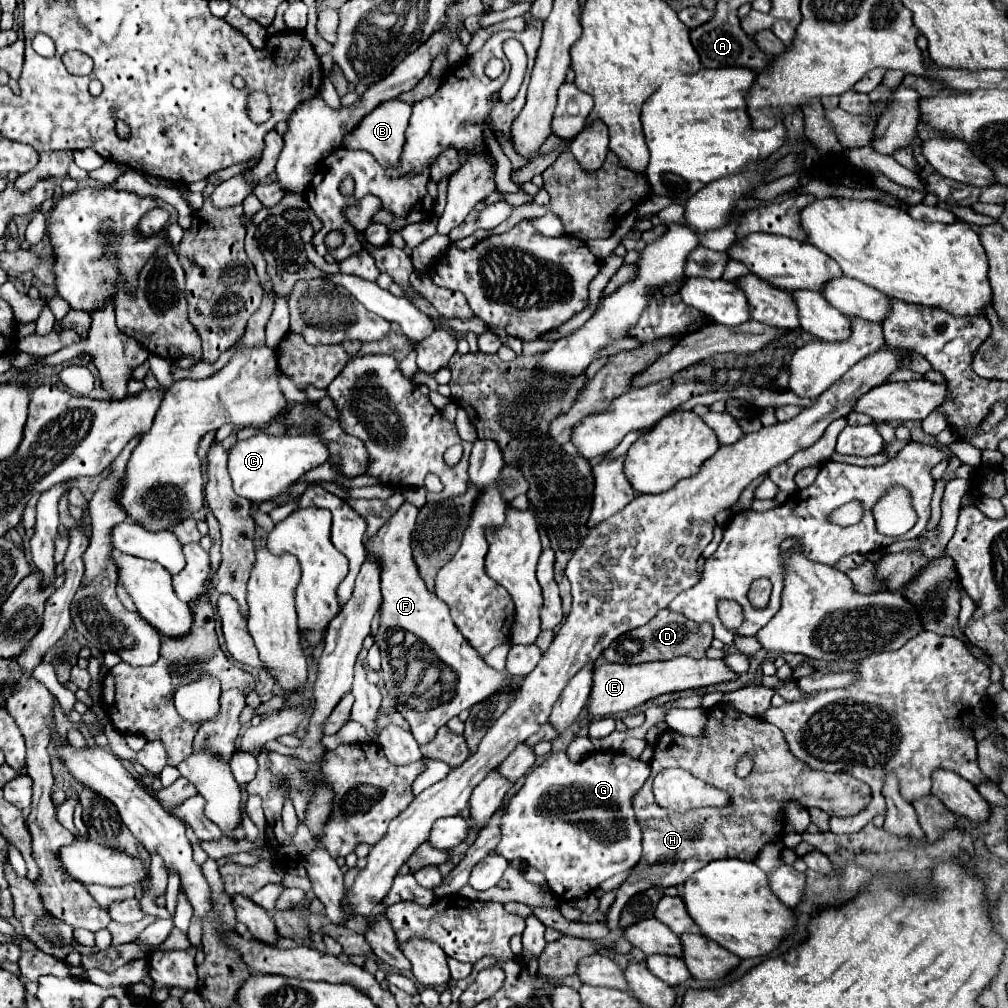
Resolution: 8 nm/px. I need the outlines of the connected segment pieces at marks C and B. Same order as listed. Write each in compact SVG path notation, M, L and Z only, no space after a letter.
M259 433L255 437L249 437L245 441L237 441L229 449L229 477L233 481L233 489L237 495L249 499L249 501L267 501L297 481L305 471L311 467L321 465L327 461L327 447L323 441L313 435L269 435Z
M399 99L383 101L369 115L363 117L357 129L353 129L347 137L343 137L343 147L345 149L365 149L379 161L381 167L397 169L401 167L401 153L405 145L405 127L409 123L409 115L411 115L411 105Z

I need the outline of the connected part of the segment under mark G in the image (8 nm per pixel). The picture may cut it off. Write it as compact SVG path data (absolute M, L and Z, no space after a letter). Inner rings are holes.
M595 751L579 763L569 761L565 753L553 753L539 767L533 767L531 773L527 773L523 787L509 799L507 813L501 819L503 837L493 851L499 851L499 855L503 855L509 861L515 857L525 859L529 865L545 873L547 885L557 897L565 901L577 899L597 889L599 883L603 883L605 879L617 873L631 871L637 865L641 857L641 829L631 809L631 797L635 795L635 791L639 791L647 777L647 763L631 759L623 753ZM567 823L581 823L583 835L567 835ZM593 829L607 829L607 833L613 835L601 837L599 833L593 833Z

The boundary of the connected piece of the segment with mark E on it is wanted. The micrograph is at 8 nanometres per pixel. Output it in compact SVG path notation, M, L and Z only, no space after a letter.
M675 657L669 661L651 661L641 665L621 665L621 663L603 663L593 667L593 687L587 703L587 711L593 717L605 717L621 711L629 711L663 693L683 691L683 689L701 689L707 685L731 681L737 675L723 663L713 659L691 659Z

